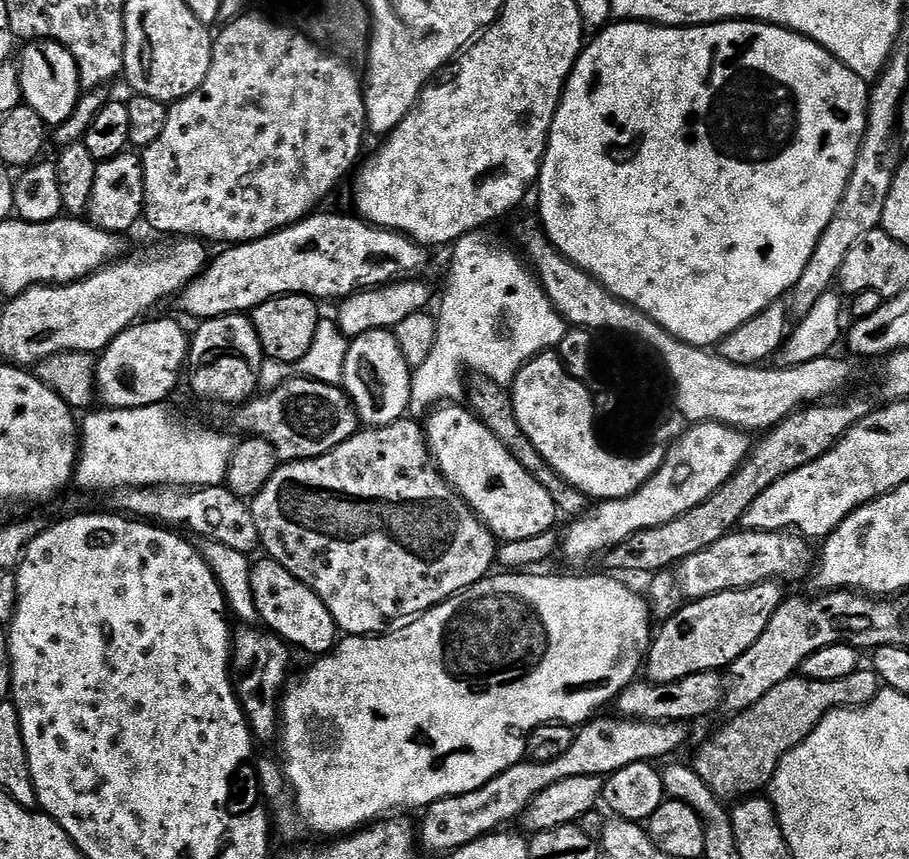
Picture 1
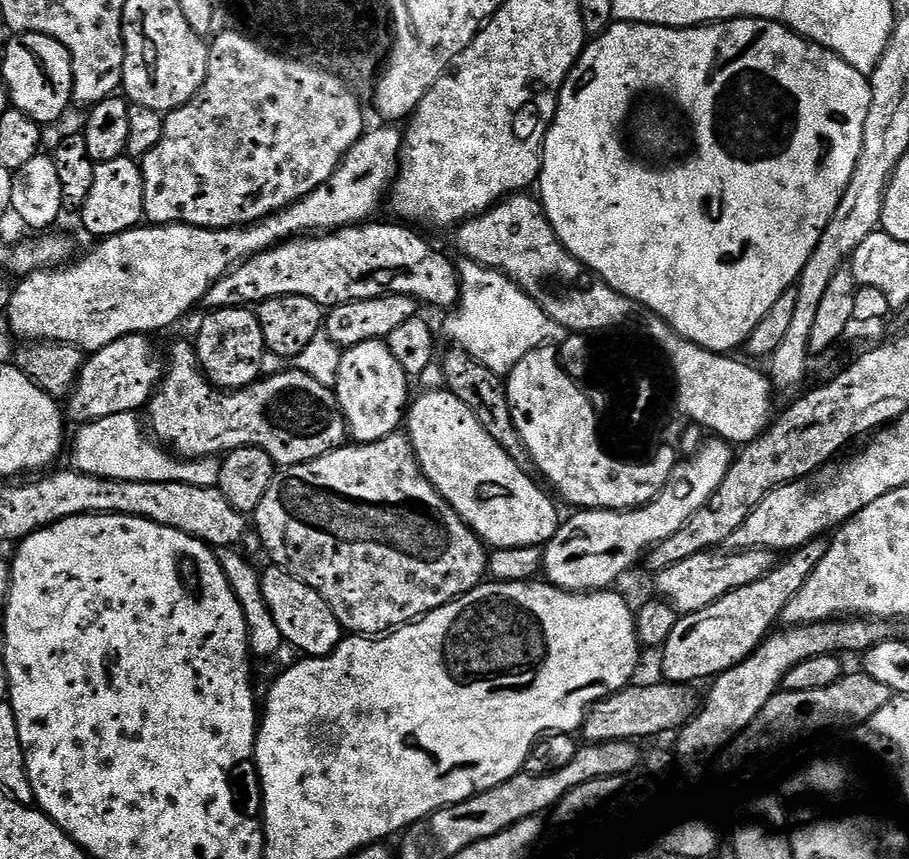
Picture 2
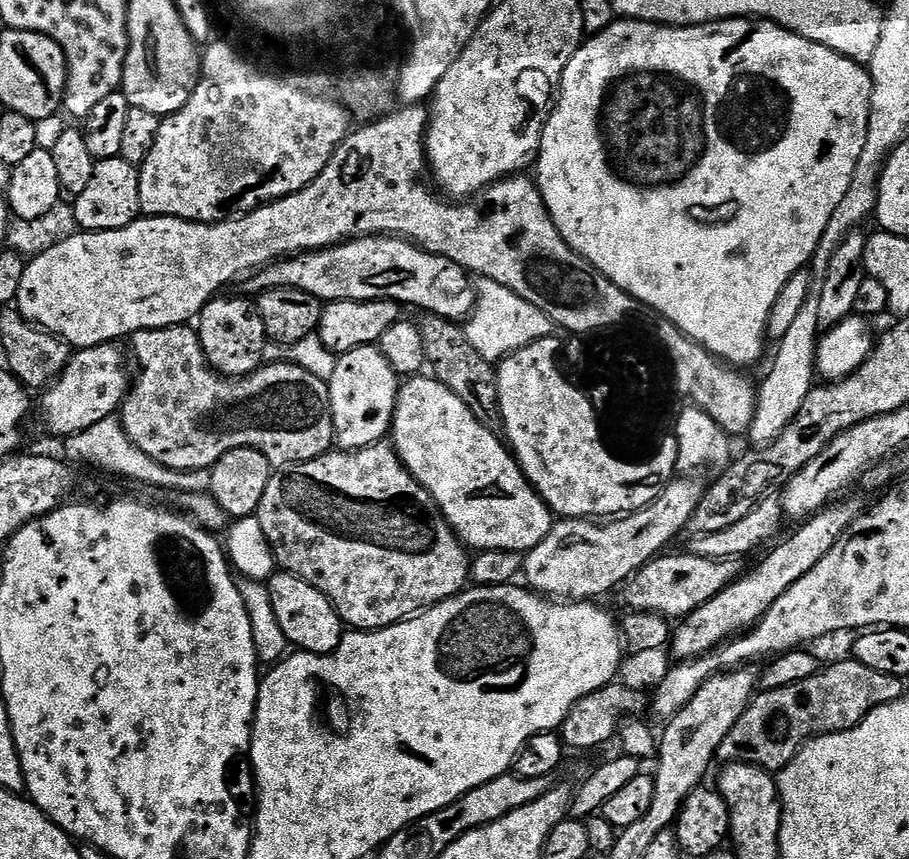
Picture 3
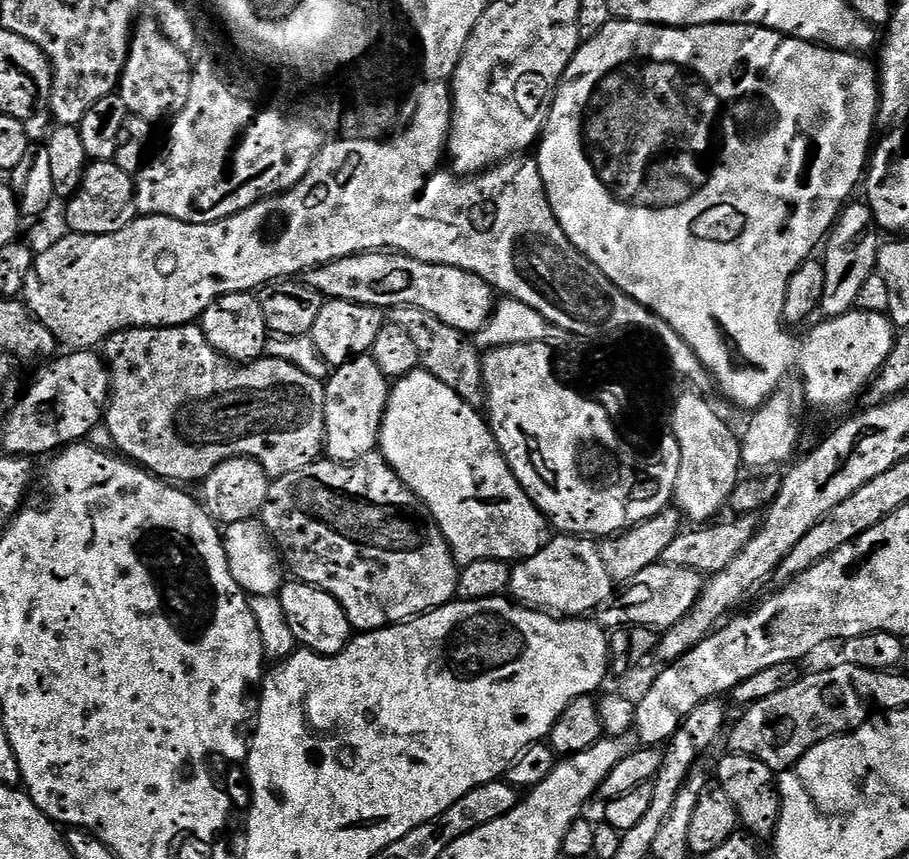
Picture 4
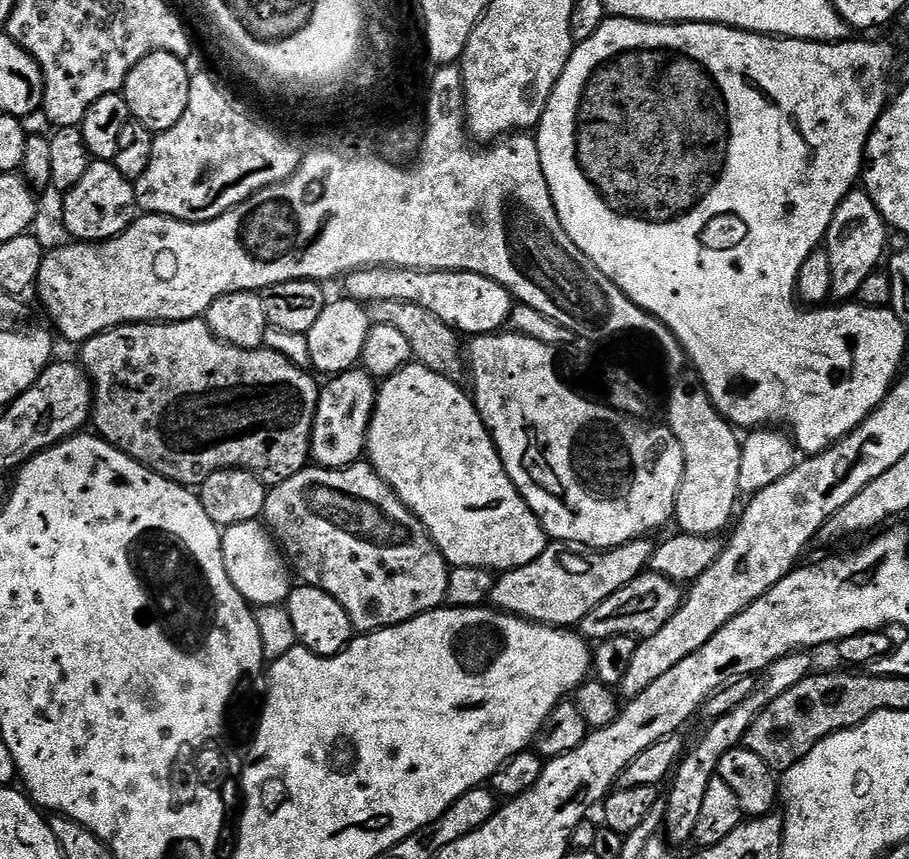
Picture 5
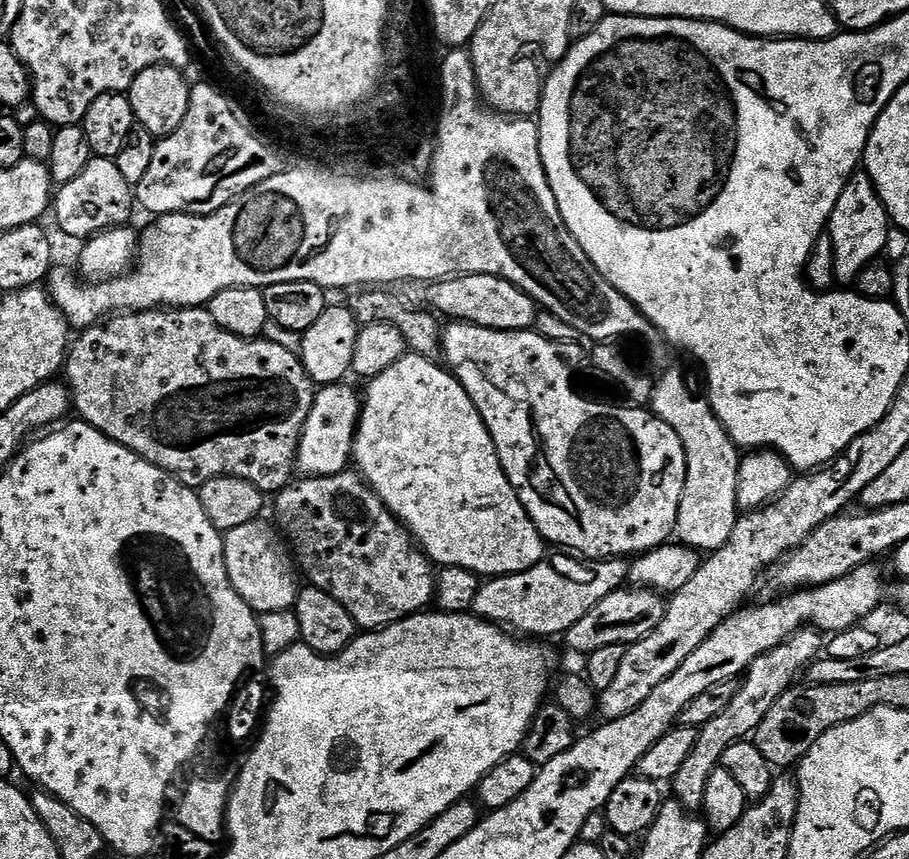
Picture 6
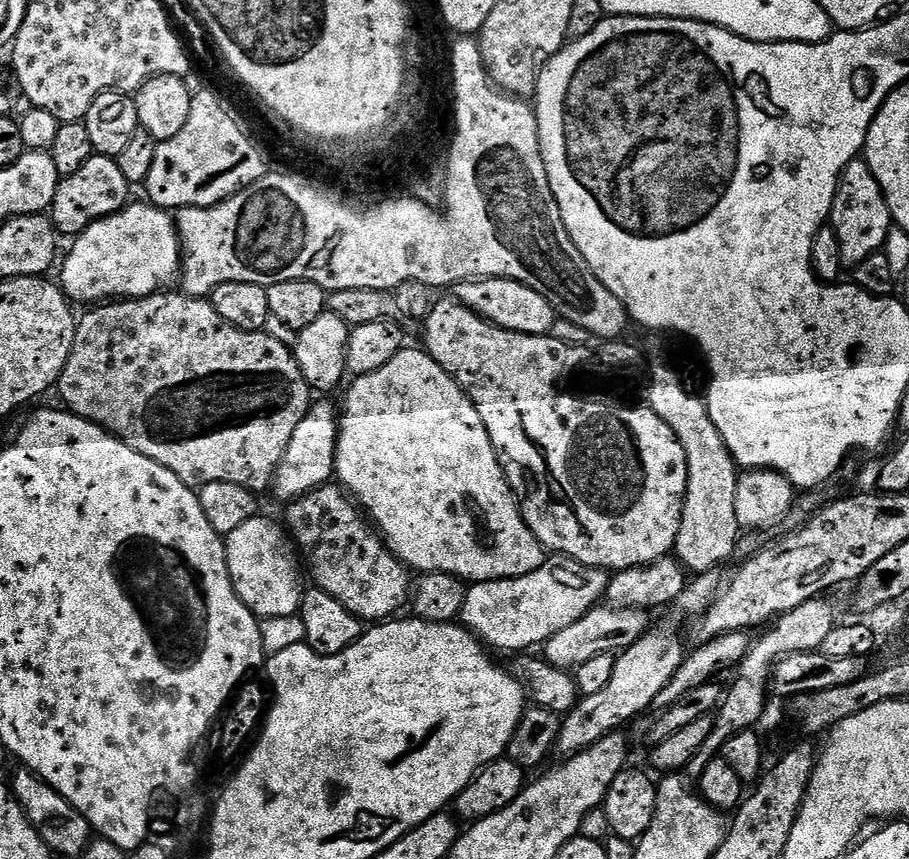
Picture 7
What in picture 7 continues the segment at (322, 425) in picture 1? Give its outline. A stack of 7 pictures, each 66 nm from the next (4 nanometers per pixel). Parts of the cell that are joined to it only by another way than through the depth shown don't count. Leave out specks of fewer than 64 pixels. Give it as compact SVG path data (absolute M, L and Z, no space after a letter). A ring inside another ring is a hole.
M161 290L151 296L139 298L120 298L115 302L104 302L93 307L83 317L79 317L74 334L74 346L70 350L70 358L62 370L58 381L58 393L64 399L63 407L74 416L81 416L99 428L117 436L123 444L130 446L138 454L146 454L158 466L166 466L180 481L193 490L199 490L204 484L234 483L255 494L262 494L273 487L276 471L282 462L286 450L290 446L290 438L294 438L294 430L298 422L306 418L308 409L314 403L313 389L308 387L306 378L298 366L293 349L282 346L278 338L270 338L267 332L247 332L225 324L222 314L214 310L211 299L190 296L183 291Z

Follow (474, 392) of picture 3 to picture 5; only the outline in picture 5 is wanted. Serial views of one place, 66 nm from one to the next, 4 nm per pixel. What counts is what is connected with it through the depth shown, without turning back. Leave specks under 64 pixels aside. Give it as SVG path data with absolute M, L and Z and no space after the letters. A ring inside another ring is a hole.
M378 300L367 305L367 309L368 317L373 324L395 326L410 341L410 350L415 363L424 364L430 370L434 370L434 374L442 374L447 380L459 381L460 375L465 375L466 352L462 347L461 333L455 328L446 326L446 322L438 318L438 314L430 314L430 310L422 310L422 306L414 302L394 302L393 300Z

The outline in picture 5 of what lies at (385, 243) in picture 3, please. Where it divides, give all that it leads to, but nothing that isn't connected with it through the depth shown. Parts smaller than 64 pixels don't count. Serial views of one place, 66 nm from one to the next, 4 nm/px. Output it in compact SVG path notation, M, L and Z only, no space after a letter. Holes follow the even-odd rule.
M359 268L343 277L342 284L349 297L365 305L378 300L414 302L430 314L438 314L446 326L465 337L485 336L501 331L511 319L514 297L494 278L473 272L434 272L419 268Z

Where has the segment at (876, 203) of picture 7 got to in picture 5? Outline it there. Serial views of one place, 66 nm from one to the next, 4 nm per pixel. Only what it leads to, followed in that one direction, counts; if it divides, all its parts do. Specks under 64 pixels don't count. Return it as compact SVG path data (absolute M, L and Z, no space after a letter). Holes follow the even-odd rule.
M853 190L846 194L846 198L842 198L838 210L834 210L834 218L830 222L826 237L833 301L848 299L851 301L856 295L858 286L862 286L863 280L881 267L889 251L889 235L888 223L882 218L878 206L874 206L867 190Z

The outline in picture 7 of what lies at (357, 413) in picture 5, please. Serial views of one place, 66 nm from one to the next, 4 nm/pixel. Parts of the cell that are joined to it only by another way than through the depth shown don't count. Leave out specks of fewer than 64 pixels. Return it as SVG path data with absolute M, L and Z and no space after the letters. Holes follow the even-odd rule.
M317 399L308 409L306 418L298 422L294 438L290 438L290 446L278 466L274 481L274 493L283 502L299 500L316 488L323 488L333 479L336 470L336 443L340 437L340 418L337 405L335 408L328 400L331 399Z

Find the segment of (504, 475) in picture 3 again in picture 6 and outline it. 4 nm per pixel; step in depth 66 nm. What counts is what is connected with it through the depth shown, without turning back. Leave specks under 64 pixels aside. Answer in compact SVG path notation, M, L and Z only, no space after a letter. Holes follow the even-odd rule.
M409 354L403 356L390 370L385 370L383 374L378 374L378 378L367 381L365 391L362 396L362 407L360 410L360 425L356 428L356 444L352 447L355 467L359 475L368 482L369 488L380 495L380 501L386 505L390 511L399 516L404 527L412 533L417 544L423 548L428 559L433 565L449 568L450 566L462 566L466 570L476 573L481 578L491 578L494 576L509 576L518 574L522 570L530 570L539 560L546 555L546 541L540 537L540 531L536 529L536 523L530 518L530 514L522 506L514 486L508 480L508 475L504 473L502 462L498 458L498 450L488 433L488 427L482 422L474 402L466 394L466 390L447 367L441 366L436 360L428 360L424 356Z

